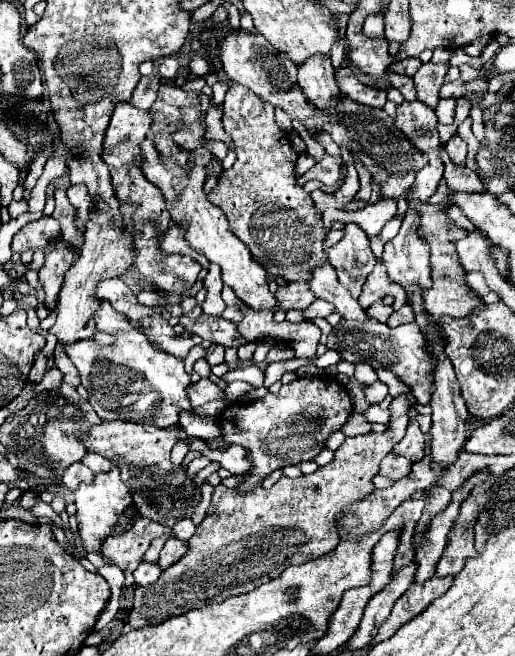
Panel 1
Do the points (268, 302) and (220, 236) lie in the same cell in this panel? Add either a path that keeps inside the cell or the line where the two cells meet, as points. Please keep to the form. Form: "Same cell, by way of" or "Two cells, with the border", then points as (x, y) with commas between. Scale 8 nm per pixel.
Same cell, by way of (259, 292)

